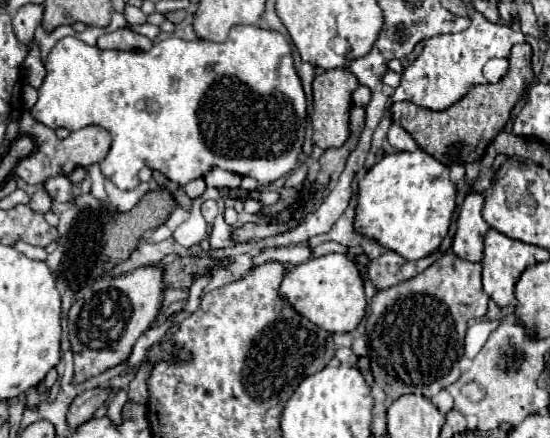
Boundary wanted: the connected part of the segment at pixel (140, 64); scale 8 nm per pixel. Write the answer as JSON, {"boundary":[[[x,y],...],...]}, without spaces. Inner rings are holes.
{"boundary":[[[237,26],[231,28],[229,38],[225,42],[209,42],[209,40],[181,40],[181,38],[167,38],[161,42],[155,42],[153,48],[149,52],[137,52],[137,50],[101,50],[97,46],[89,46],[85,42],[81,42],[75,36],[65,36],[63,40],[59,40],[55,44],[55,48],[51,50],[51,54],[47,56],[45,62],[45,70],[47,76],[39,88],[39,100],[37,104],[31,108],[31,116],[49,126],[49,128],[67,128],[67,130],[81,130],[89,124],[97,124],[105,130],[109,130],[111,134],[111,150],[100,163],[101,172],[105,178],[109,178],[117,188],[121,190],[131,190],[139,184],[137,172],[143,166],[149,166],[151,170],[159,170],[161,174],[165,174],[169,180],[173,180],[175,184],[185,186],[187,182],[205,176],[213,166],[219,166],[223,170],[235,172],[239,176],[251,176],[255,178],[261,186],[275,182],[281,176],[287,176],[289,172],[295,170],[297,166],[297,158],[301,154],[301,146],[303,146],[303,136],[305,136],[305,118],[307,118],[307,100],[305,100],[305,92],[301,86],[301,78],[295,70],[293,64],[293,54],[291,54],[291,46],[287,42],[287,38],[275,30],[265,30],[265,28],[257,28],[257,26]]]}

